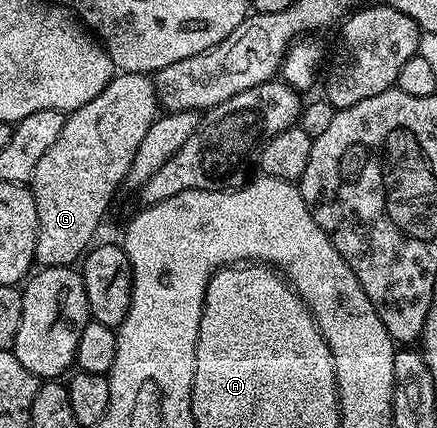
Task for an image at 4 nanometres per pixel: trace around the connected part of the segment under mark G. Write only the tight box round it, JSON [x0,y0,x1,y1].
[30,73,160,268]

